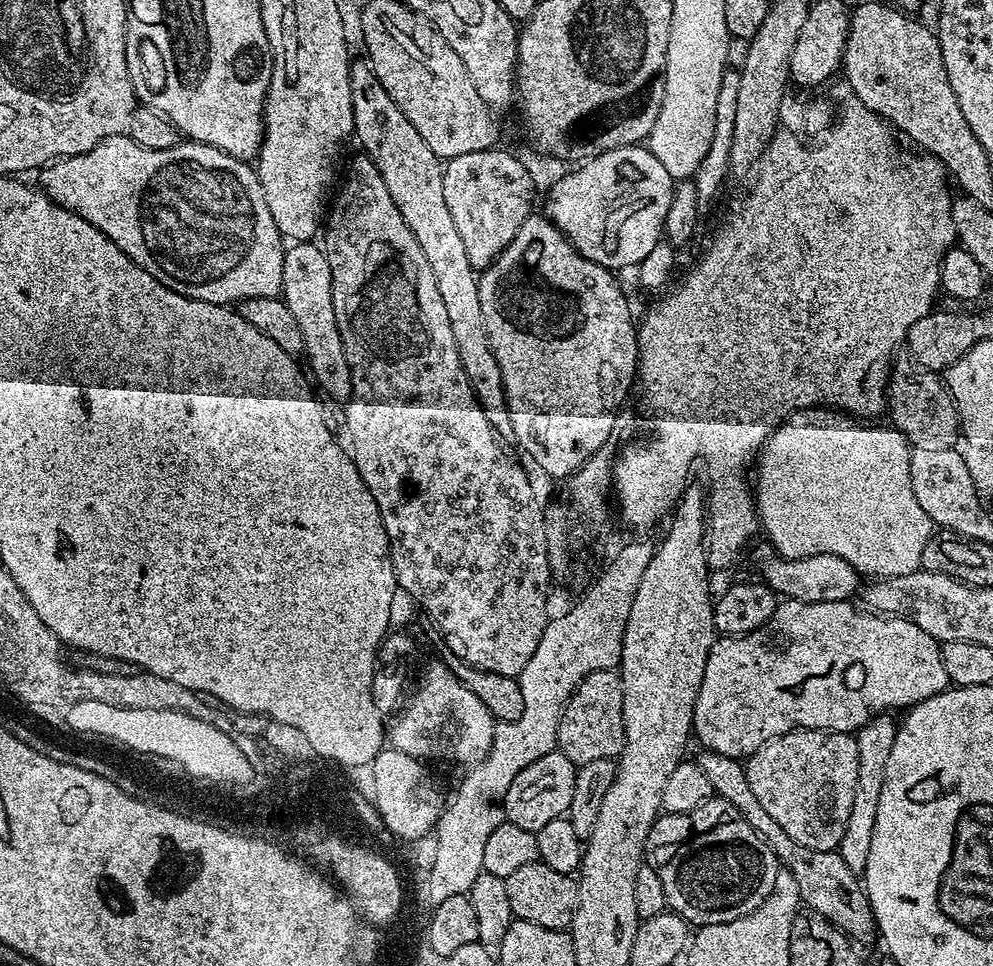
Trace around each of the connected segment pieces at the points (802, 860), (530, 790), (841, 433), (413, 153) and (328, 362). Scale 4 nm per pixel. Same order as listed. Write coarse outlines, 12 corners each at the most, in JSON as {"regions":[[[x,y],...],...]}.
{"regions":[[[698,763],[798,882],[800,899],[857,945],[877,939],[861,877],[802,846],[762,810],[744,764]],[[558,750],[510,782],[504,819],[538,833],[574,798],[577,765]],[[823,406],[754,464],[785,560],[921,571],[932,519],[898,429]],[[367,62],[354,136],[410,226],[472,393],[511,433],[480,281],[442,195],[445,165]],[[319,243],[285,251],[282,299],[317,386],[352,396]]]}

